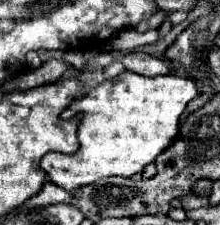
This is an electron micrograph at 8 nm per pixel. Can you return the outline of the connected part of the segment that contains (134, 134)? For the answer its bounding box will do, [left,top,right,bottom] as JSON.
[40,71,198,191]

